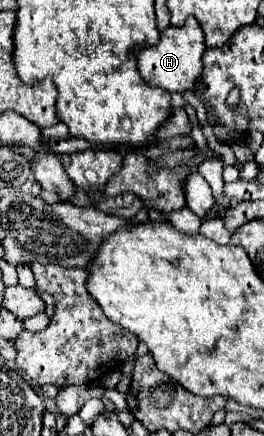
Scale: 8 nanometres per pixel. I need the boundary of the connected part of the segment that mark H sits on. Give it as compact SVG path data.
M189 16L187 22L181 28L167 26L161 30L161 38L155 46L147 46L137 52L137 66L143 76L143 80L149 86L159 86L169 92L183 92L183 90L193 90L195 80L201 74L201 56L205 52L205 38L201 32L199 22Z

